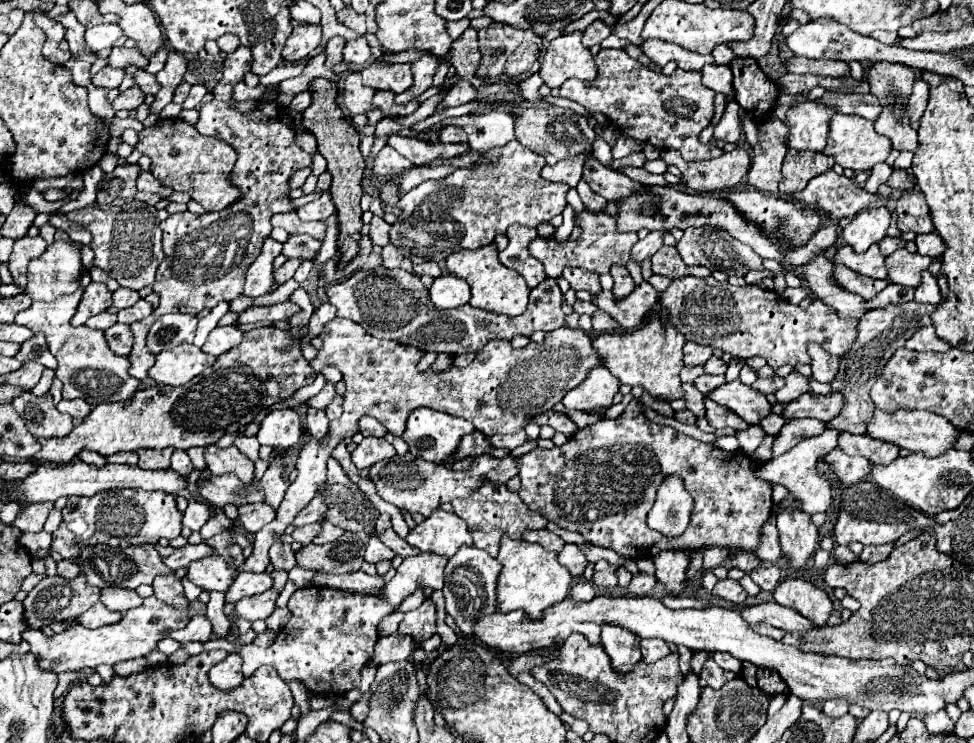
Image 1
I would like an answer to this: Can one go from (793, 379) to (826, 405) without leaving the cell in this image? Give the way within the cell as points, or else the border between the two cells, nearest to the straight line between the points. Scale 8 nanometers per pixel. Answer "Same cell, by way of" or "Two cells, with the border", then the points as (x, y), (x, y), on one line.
Two cells, with the border (785, 406), (786, 404), (788, 404), (788, 402), (791, 402), (792, 400), (797, 400), (801, 395), (804, 395), (805, 393), (811, 391)

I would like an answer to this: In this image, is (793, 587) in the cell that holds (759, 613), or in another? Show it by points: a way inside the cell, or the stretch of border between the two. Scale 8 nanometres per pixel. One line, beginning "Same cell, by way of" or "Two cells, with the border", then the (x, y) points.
Two cells, with the border (771, 599), (780, 604), (780, 606), (793, 608), (794, 610), (796, 610), (796, 612), (802, 614), (804, 618), (811, 620), (815, 624), (815, 627)

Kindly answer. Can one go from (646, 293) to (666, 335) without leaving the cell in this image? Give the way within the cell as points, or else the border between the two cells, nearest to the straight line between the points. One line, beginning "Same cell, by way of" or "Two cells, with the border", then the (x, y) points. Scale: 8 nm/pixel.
Two cells, with the border (623, 330), (630, 331), (641, 328), (643, 326), (643, 323), (645, 323), (649, 315), (651, 314)

